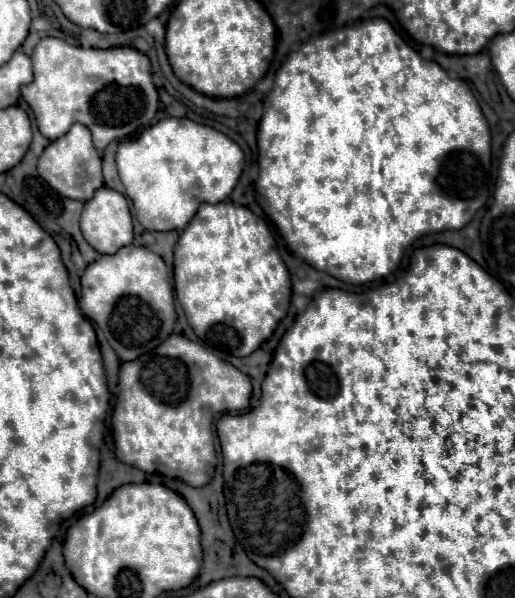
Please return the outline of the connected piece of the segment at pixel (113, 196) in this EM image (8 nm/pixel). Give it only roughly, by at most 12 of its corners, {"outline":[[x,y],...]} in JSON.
{"outline":[[102,186],[84,204],[80,228],[100,254],[132,242],[120,192]]}

